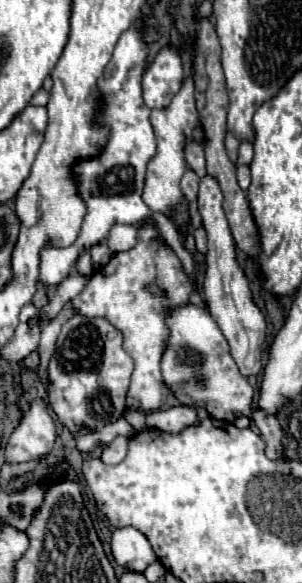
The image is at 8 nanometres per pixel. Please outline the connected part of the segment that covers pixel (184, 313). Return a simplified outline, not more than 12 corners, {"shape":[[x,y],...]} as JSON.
{"shape":[[204,308],[170,316],[162,376],[186,406],[224,422],[252,418],[270,460],[280,422]]}

